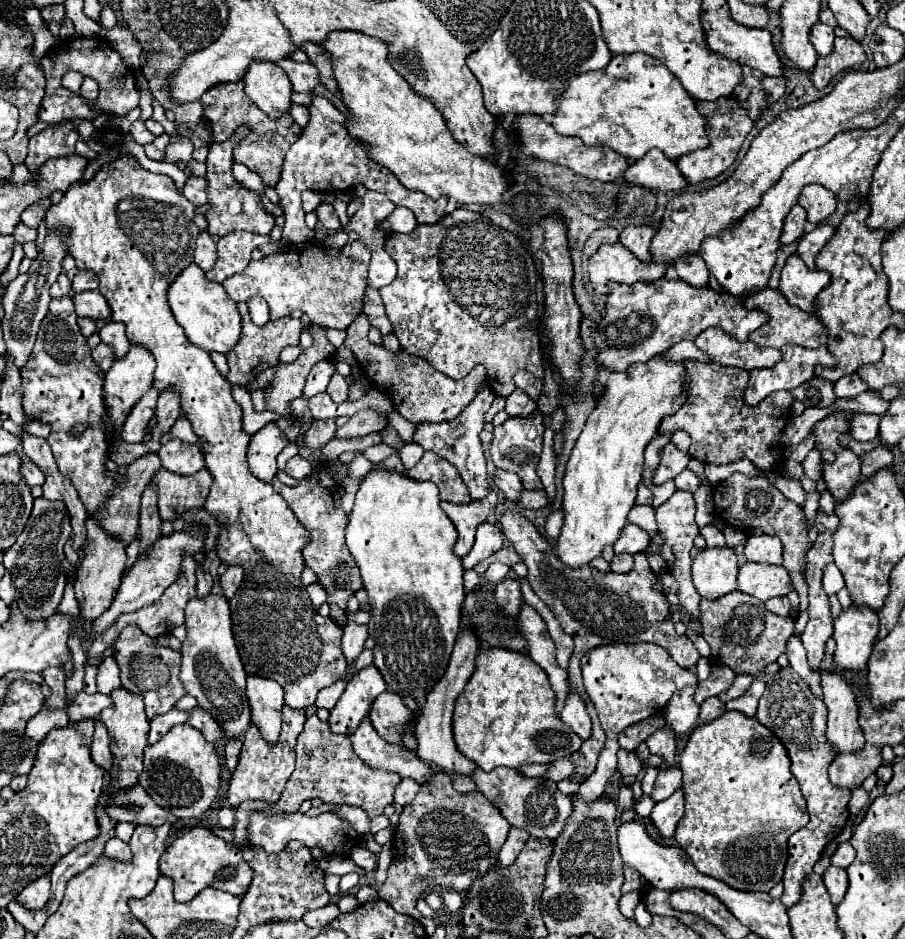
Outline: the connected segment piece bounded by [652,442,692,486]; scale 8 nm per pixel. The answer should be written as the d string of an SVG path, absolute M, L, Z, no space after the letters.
M670 442L670 444L664 448L664 452L662 452L662 462L660 462L660 466L658 466L652 482L654 482L656 486L660 486L660 484L664 484L666 480L676 478L676 476L688 466L690 458L692 458L690 454L680 452L680 450L676 448L676 444Z

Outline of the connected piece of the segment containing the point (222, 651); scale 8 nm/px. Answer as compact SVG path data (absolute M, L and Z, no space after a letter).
M208 594L204 598L194 596L186 604L186 640L182 642L180 654L180 680L190 696L198 700L198 706L212 712L222 724L226 738L234 738L246 732L250 726L250 706L246 704L246 672L242 668L238 648L232 636L230 606L226 596Z

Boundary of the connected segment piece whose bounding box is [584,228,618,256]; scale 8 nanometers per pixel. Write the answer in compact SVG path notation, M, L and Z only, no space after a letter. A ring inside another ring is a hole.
M600 228L590 236L590 240L584 246L584 254L592 256L602 244L614 244L618 242L618 230L616 228Z

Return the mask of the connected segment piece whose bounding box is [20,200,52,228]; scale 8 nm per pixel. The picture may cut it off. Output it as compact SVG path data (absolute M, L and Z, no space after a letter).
M42 200L42 202L26 208L26 210L22 212L22 216L20 216L20 222L26 224L26 226L30 226L30 228L38 228L38 224L42 222L42 218L44 218L44 214L48 212L50 204L52 204L50 200Z

